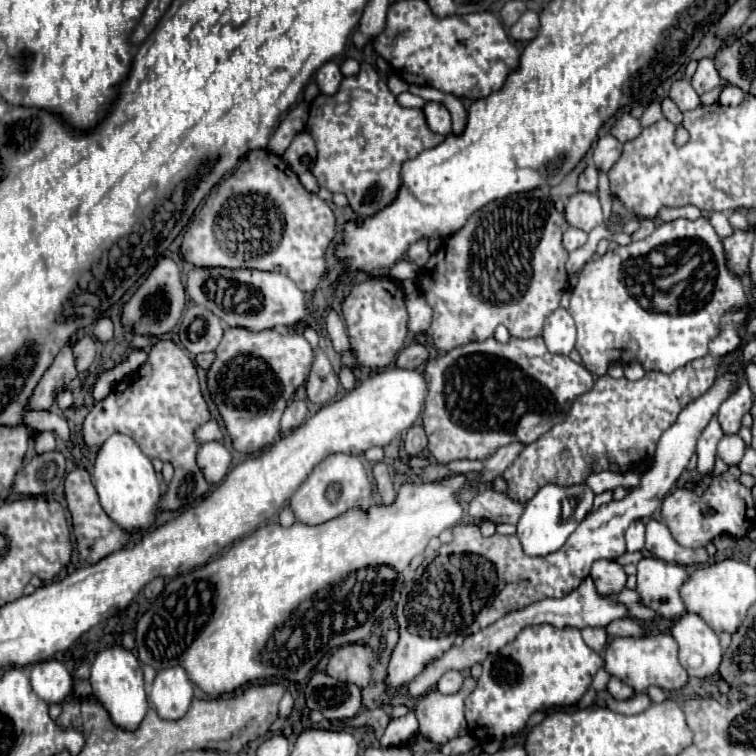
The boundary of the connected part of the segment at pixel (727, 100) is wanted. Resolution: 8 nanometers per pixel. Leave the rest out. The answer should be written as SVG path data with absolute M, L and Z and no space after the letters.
M726 85L722 95L720 95L720 105L740 105L742 99L744 99L744 91L740 87L734 87L734 85Z

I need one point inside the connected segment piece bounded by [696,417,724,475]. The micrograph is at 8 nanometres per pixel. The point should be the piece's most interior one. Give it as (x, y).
(712, 434)

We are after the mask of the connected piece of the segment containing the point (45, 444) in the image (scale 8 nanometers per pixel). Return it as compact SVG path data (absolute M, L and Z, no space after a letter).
M44 431L44 433L38 433L38 435L36 435L36 451L38 451L38 453L52 451L54 445L56 445L56 441L54 441L54 435L52 435L52 433Z

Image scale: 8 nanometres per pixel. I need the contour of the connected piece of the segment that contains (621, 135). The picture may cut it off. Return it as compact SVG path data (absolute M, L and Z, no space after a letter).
M622 113L616 123L612 125L610 133L620 141L620 143L626 143L628 139L634 139L636 135L640 135L642 131L642 125L638 119L634 119L630 113Z

